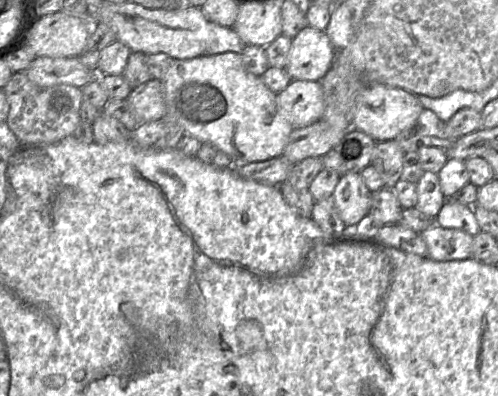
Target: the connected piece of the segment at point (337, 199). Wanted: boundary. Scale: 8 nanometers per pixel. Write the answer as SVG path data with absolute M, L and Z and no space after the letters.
M360 172L340 177L333 192L333 200L346 227L358 223L372 207L372 193L363 182Z

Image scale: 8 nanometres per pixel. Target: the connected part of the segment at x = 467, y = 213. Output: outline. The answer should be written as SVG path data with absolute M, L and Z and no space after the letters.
M447 199L435 217L440 227L460 229L474 236L481 232L472 206Z

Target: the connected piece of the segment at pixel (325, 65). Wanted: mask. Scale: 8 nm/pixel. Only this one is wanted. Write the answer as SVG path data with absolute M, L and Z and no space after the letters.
M307 25L292 39L285 70L292 80L321 82L336 54L326 32Z

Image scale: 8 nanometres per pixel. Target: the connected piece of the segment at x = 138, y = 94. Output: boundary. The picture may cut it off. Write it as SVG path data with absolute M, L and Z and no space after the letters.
M152 78L134 88L127 100L142 122L158 120L166 114L164 87L160 79Z

